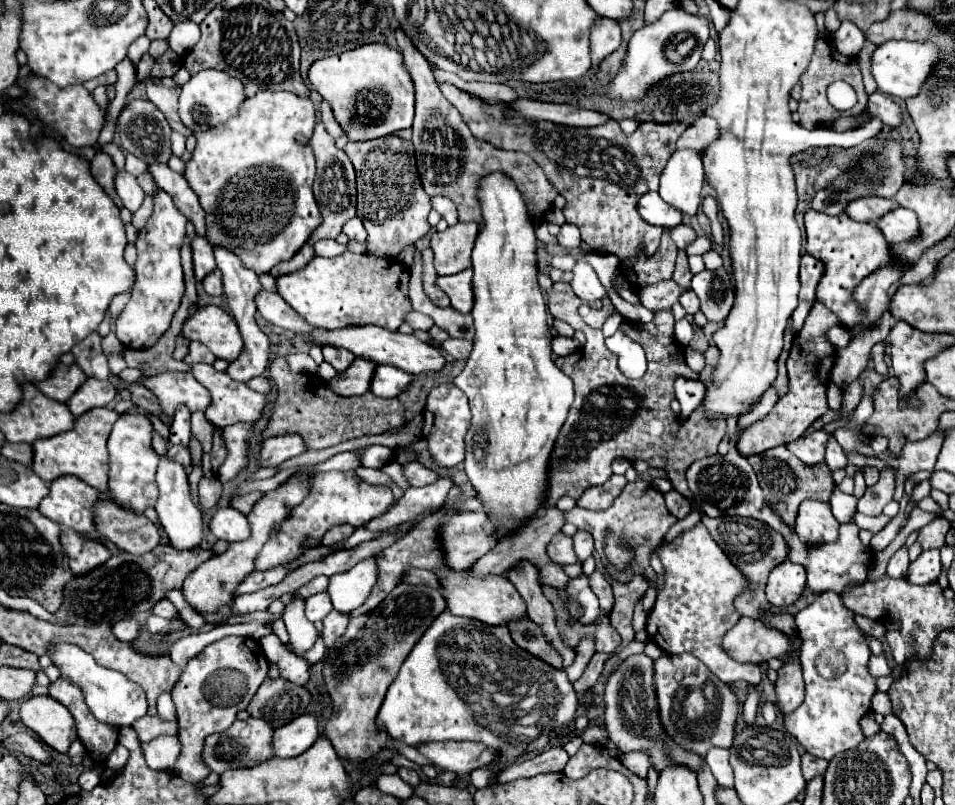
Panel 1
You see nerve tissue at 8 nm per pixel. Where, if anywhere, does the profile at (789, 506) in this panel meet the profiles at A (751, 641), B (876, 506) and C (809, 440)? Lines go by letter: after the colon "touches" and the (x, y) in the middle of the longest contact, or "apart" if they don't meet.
A: apart
B: apart
C: touches (800, 458)

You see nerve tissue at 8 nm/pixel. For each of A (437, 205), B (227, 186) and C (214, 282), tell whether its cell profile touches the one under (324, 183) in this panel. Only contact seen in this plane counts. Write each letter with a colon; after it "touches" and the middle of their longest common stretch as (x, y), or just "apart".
A: apart
B: touches (313, 192)
C: apart

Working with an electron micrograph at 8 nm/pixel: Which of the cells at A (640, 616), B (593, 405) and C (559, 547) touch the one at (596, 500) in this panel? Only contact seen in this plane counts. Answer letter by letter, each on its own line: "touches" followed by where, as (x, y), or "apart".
A: apart
B: touches (594, 484)
C: apart

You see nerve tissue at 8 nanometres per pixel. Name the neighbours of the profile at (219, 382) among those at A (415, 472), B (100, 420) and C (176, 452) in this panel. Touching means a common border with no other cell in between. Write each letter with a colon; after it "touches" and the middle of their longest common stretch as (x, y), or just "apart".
A: apart
B: apart
C: apart

